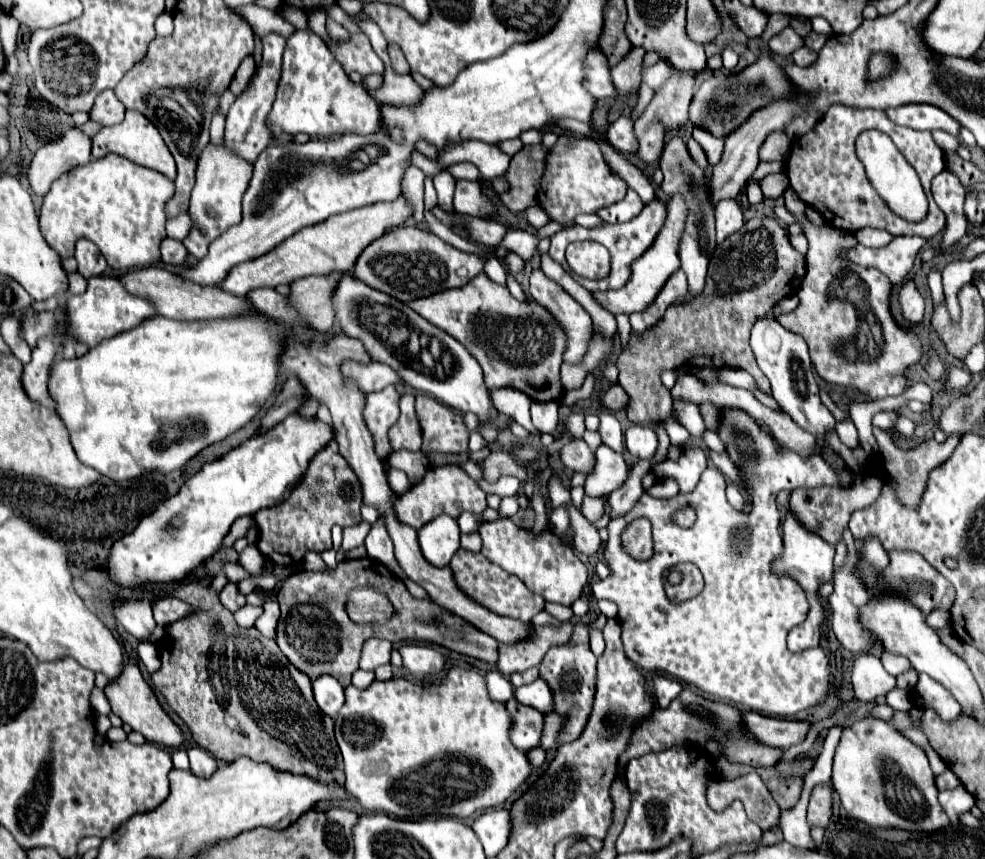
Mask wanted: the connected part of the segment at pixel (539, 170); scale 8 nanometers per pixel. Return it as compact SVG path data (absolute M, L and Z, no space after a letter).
M535 144L535 146L525 146L517 156L511 158L509 170L505 172L505 180L509 182L509 190L501 192L499 198L503 202L503 206L509 212L523 212L525 208L537 204L537 192L541 186L541 176L545 172L545 158L549 154L549 148L545 148L543 144Z

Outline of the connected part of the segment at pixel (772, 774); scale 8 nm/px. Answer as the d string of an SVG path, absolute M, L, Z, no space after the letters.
M757 767L757 774L769 788L780 809L788 810L796 805L803 789L803 780L799 777L780 779L775 767Z

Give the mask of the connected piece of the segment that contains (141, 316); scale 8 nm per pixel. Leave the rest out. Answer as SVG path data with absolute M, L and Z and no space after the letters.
M119 274L97 276L93 280L89 280L85 294L69 296L69 302L67 302L67 334L71 334L73 340L93 348L101 340L113 338L119 332L131 330L137 324L141 324L143 320L153 318L155 314L157 312L155 312L151 302L127 292L127 288L119 280Z

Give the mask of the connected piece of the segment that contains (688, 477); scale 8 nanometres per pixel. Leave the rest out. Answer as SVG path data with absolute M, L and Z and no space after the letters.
M701 449L683 450L679 462L665 460L653 468L657 478L675 478L681 492L691 492L707 468L707 454Z

